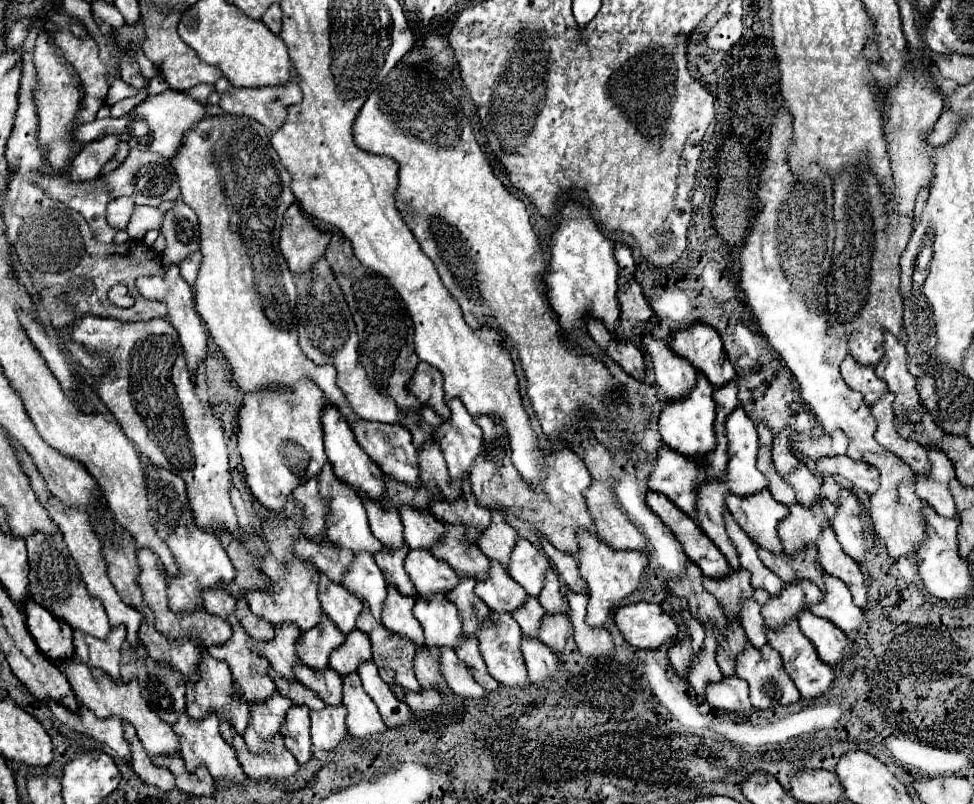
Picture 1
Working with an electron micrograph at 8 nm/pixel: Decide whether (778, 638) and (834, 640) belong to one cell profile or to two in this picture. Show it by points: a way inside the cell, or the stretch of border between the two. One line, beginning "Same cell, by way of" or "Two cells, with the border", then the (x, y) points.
Two cells, with the border (797, 619), (801, 632), (812, 641), (816, 651), (819, 653), (819, 658), (825, 664), (833, 666)

